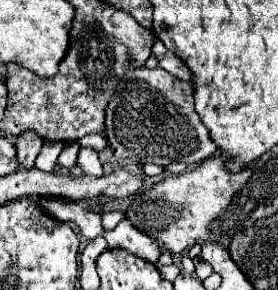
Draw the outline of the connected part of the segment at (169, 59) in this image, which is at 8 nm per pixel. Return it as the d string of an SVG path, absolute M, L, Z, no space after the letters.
M161 40L155 42L155 46L153 46L153 54L157 56L157 60L159 60L159 64L161 64L163 70L167 70L171 76L175 76L175 78L179 78L179 80L183 80L183 82L193 84L191 70L185 66L185 62L179 60L177 54L173 54L171 50L167 50L167 48L163 46Z

